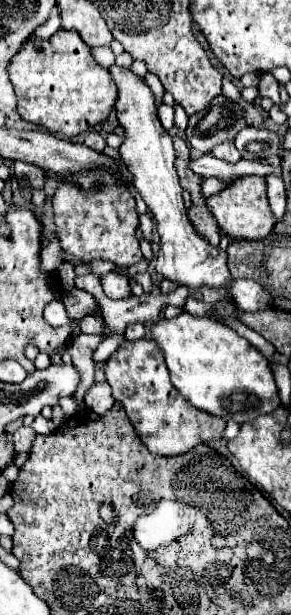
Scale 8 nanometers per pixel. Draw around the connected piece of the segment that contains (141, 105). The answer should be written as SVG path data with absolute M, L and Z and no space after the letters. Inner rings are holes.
M119 65L109 67L111 79L117 85L119 97L115 103L117 121L125 129L125 141L119 147L121 159L133 175L133 185L141 193L143 201L149 205L153 219L157 221L157 233L161 237L157 253L157 273L181 287L199 291L201 287L229 287L233 281L227 269L227 253L221 247L213 247L203 235L197 233L193 223L187 217L183 205L183 189L175 171L175 149L171 135L161 127L157 117L155 95L149 91L145 79L131 69Z

